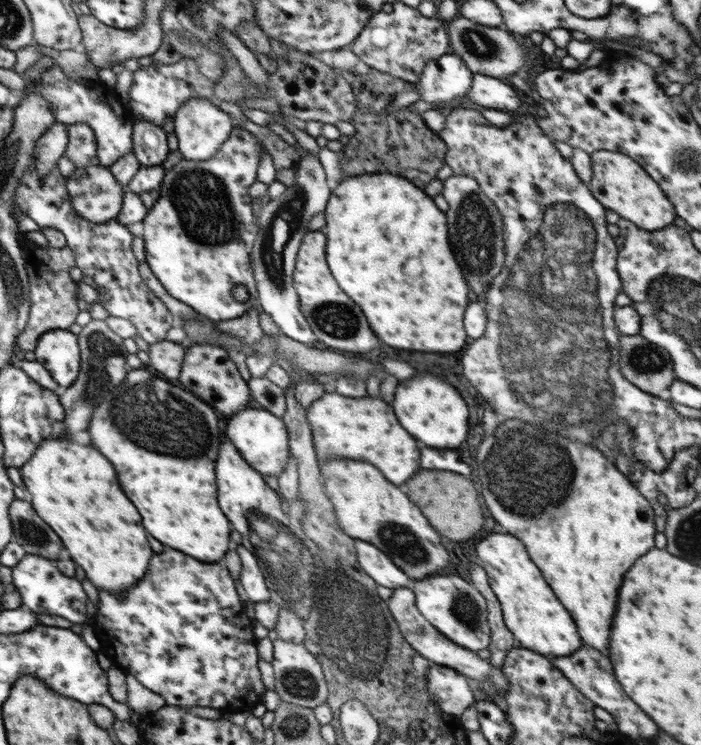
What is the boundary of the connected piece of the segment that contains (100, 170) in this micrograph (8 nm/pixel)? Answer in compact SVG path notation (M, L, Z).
M86 163L68 176L68 192L75 211L82 218L100 224L118 216L125 189L107 167Z

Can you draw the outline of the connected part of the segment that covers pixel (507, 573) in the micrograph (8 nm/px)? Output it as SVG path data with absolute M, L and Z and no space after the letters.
M490 534L476 546L481 567L487 572L489 586L494 591L502 612L503 622L522 648L532 650L546 658L564 658L583 646L576 624L568 610L554 596L540 570L528 558L524 544L510 534Z

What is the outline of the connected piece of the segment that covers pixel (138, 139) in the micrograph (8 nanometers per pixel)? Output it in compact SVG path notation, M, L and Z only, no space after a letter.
M135 120L132 141L132 152L141 166L161 165L168 158L167 133L156 124Z

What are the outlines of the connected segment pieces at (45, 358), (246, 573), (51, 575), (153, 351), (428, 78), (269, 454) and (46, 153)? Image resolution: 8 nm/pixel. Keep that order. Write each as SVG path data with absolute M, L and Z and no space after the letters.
M56 329L44 333L36 348L36 362L39 362L64 388L78 380L80 368L80 349L76 334L68 330Z
M244 545L236 546L236 550L238 550L242 565L239 582L242 583L249 600L255 604L269 601L271 588L255 554L252 554L252 551L249 551Z
M27 554L11 568L11 571L14 587L22 598L21 604L24 608L32 610L35 614L56 615L71 623L86 625L88 598L82 590L82 584L74 578L64 576L63 572L58 572L52 559Z
M168 338L156 344L150 344L149 351L150 366L170 381L178 380L182 363L185 357L185 348L180 343L171 341Z
M452 52L426 63L418 82L410 89L419 92L419 100L432 103L450 102L457 96L464 96L472 86L473 72L464 61Z
M252 403L228 419L225 436L234 443L244 460L261 475L280 476L291 456L289 436L284 421Z
M58 120L48 132L40 139L36 149L36 172L40 180L44 180L54 168L59 158L65 154L68 145L67 126Z

